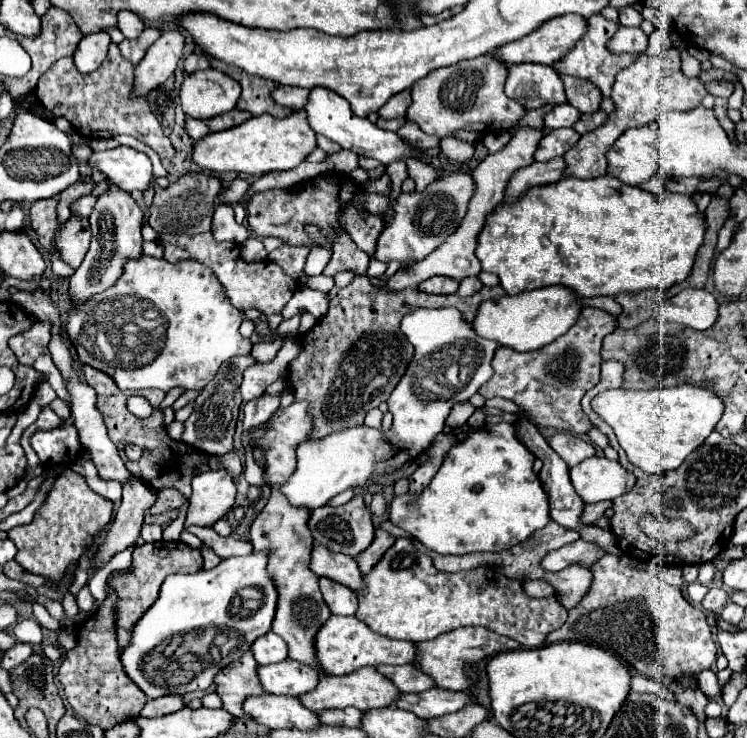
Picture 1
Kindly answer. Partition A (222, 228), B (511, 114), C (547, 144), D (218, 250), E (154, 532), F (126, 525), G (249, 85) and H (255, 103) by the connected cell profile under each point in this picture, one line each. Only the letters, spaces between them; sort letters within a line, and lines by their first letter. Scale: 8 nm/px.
A
B
C
D
E
F
G H

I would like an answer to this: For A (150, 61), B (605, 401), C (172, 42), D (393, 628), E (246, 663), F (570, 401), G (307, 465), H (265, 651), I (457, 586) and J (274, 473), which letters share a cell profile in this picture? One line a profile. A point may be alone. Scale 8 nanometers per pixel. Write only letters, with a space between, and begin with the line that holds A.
A C
B
D I
E
F
G
H
J

